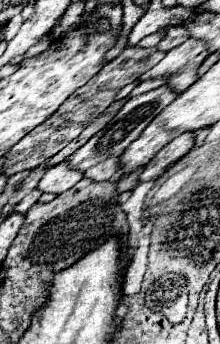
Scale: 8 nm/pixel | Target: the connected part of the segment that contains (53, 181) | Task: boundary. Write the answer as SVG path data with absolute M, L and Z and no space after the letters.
M68 160L48 169L38 183L37 188L43 193L60 195L80 181L84 175L80 170L68 168Z

